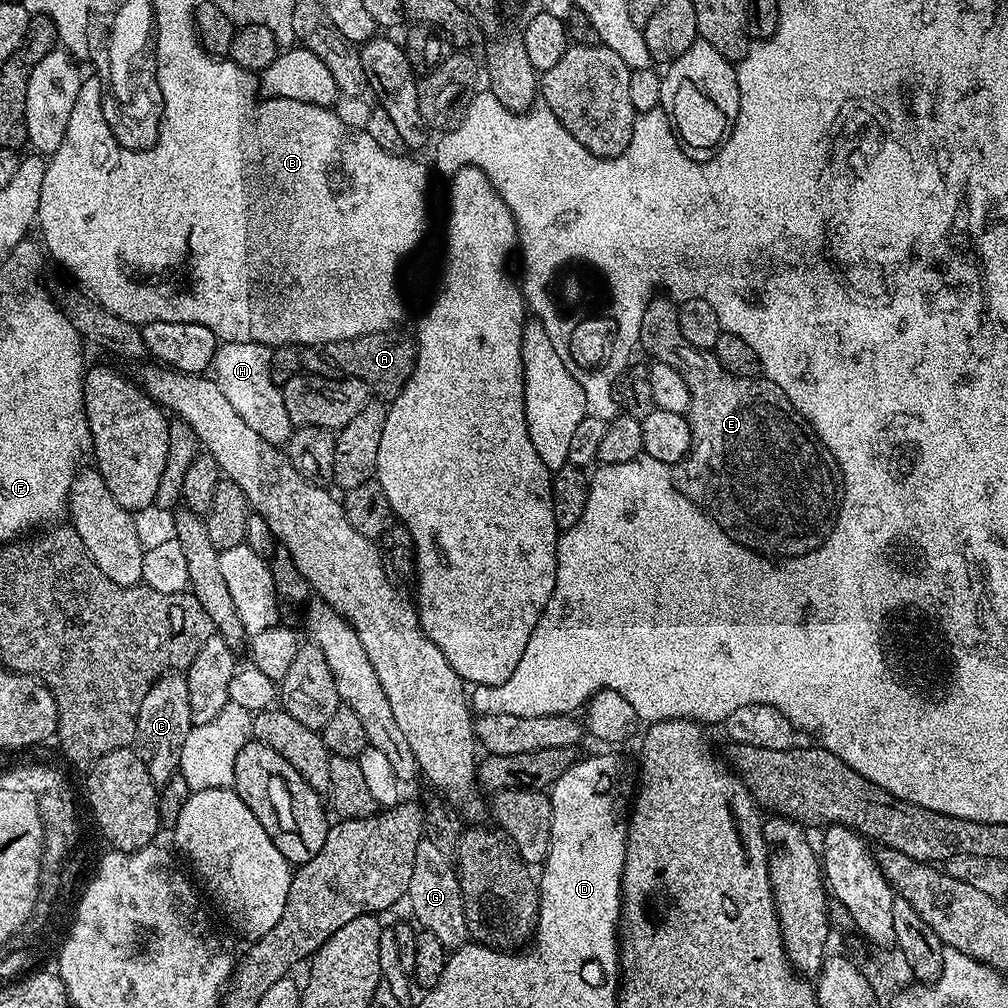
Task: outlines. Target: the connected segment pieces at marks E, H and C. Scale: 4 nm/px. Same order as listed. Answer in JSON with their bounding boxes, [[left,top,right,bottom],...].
[[638,298,842,558],[211,342,294,446],[135,675,192,786]]

